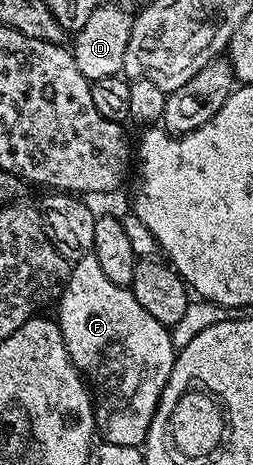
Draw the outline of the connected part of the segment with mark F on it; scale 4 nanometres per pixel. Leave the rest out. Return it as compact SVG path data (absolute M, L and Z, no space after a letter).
M93 254L71 264L68 282L58 296L59 303L58 322L68 360L74 364L90 388L96 409L96 430L99 438L110 445L143 448L150 421L162 397L162 389L166 389L166 381L170 381L170 373L174 369L178 348L172 343L171 330L154 321L154 317L150 317L150 313L146 313L146 309L138 305L129 288L114 285L114 281L110 281L110 277L102 273L102 265L98 265Z

